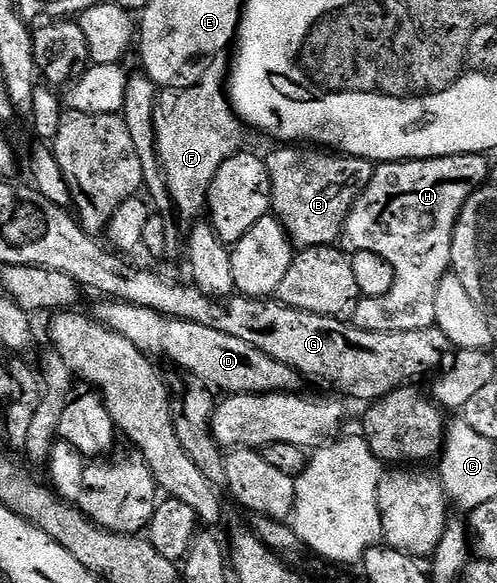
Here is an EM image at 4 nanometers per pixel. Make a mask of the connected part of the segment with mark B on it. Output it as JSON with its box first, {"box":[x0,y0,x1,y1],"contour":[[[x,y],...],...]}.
{"box":[266,147,375,249],"contour":[[[279,147],[276,153],[266,154],[267,170],[271,176],[271,207],[274,216],[291,236],[291,244],[299,249],[335,245],[343,236],[347,217],[357,199],[369,187],[375,165],[363,157],[349,157],[334,151],[320,151],[315,147]]]}

